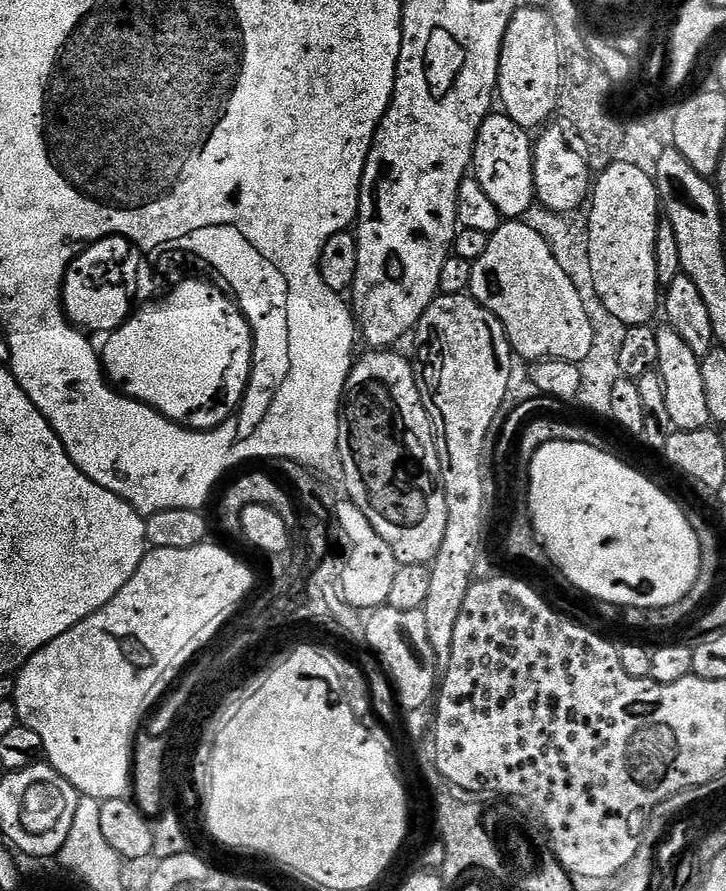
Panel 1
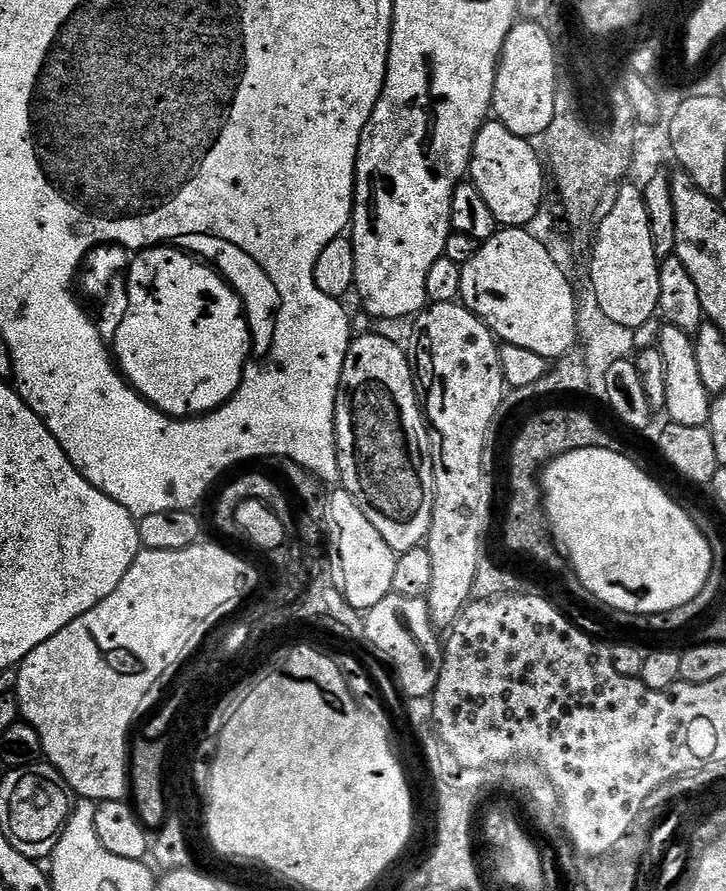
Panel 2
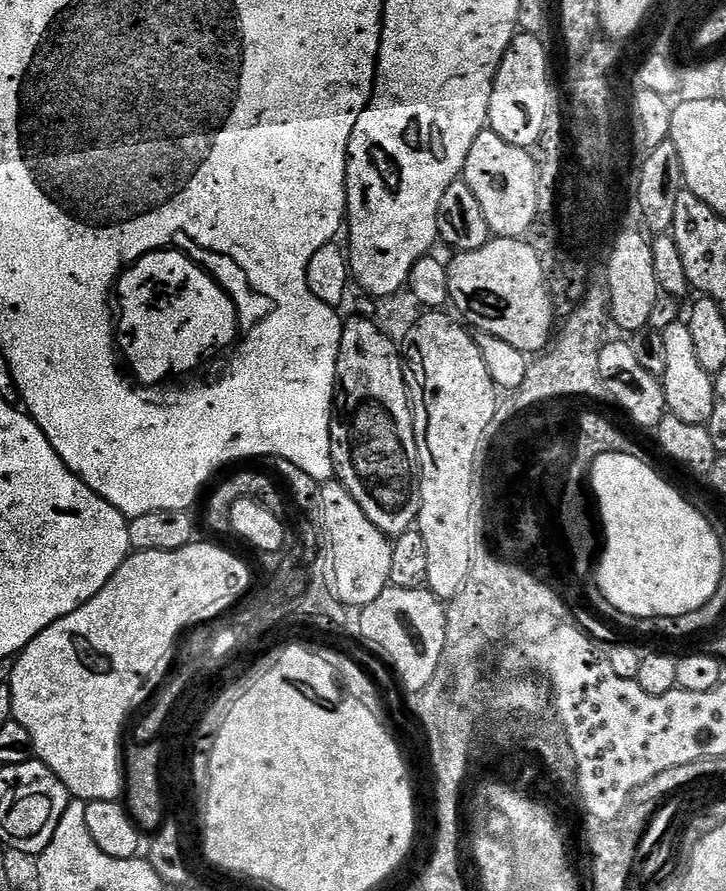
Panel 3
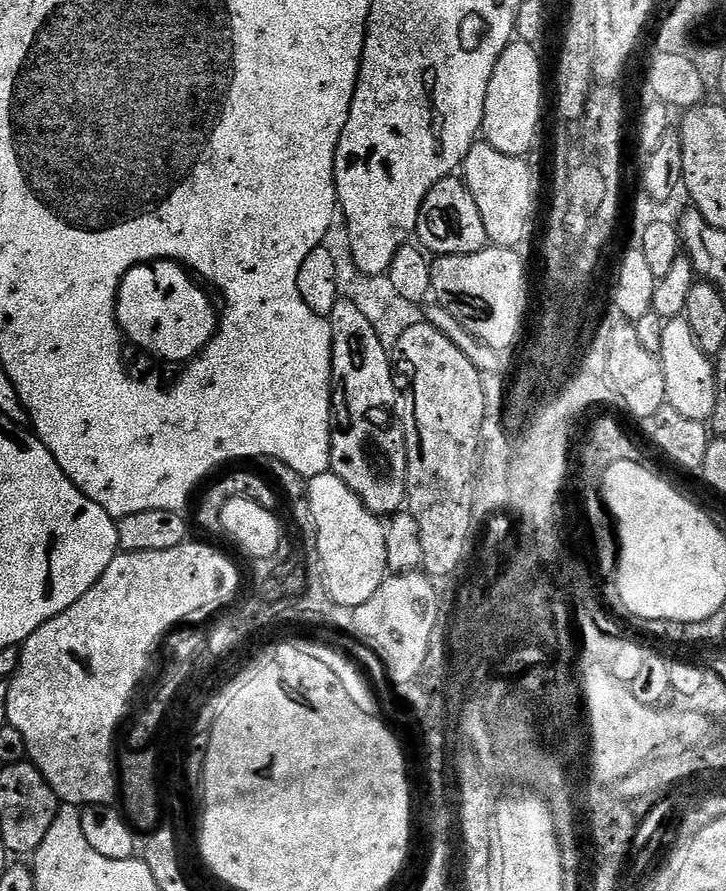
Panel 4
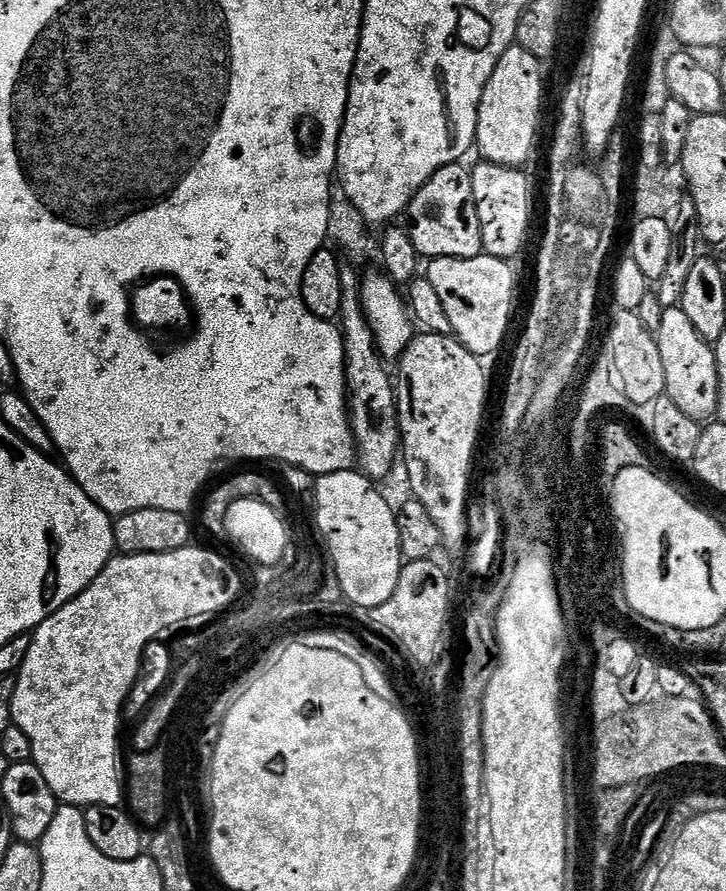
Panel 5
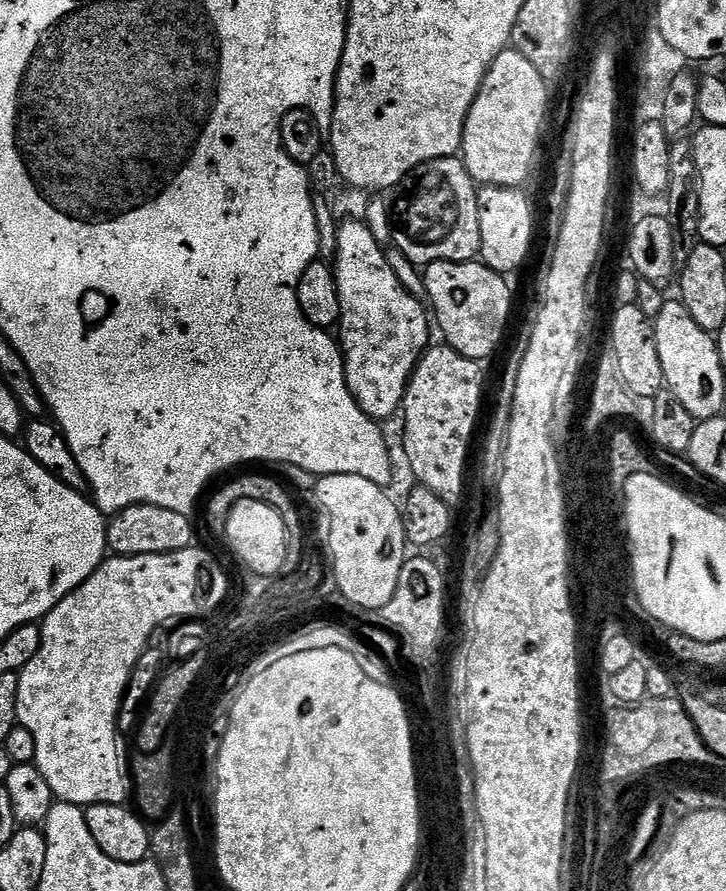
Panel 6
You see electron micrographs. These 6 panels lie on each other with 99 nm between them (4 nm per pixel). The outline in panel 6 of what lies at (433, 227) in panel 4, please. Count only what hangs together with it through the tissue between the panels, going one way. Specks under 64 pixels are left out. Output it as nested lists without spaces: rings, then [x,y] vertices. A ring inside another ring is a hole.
[[[447,156],[418,166],[398,186],[400,197],[391,205],[391,243],[417,266],[438,262],[466,264],[475,261],[480,254],[480,231],[478,230],[478,185],[466,170],[463,159]]]

